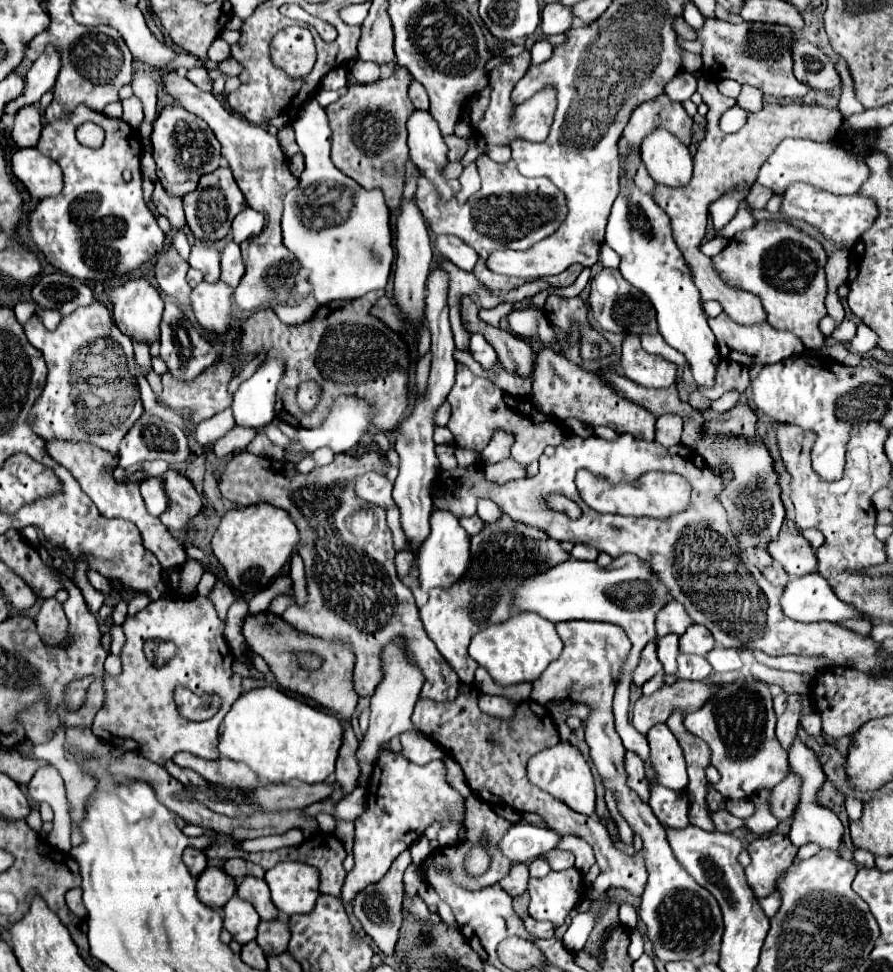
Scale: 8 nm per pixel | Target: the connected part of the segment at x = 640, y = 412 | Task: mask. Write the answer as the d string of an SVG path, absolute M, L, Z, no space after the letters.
M543 347L537 351L531 401L543 413L555 415L559 419L575 417L591 427L605 425L619 433L631 433L637 439L647 439L647 441L655 439L653 413L647 413L647 409L639 409L639 405L627 401L627 397L619 397L619 391L611 389L611 385L607 385L607 381L603 381L601 375L579 369L575 363L567 361L561 353L555 353L551 347Z

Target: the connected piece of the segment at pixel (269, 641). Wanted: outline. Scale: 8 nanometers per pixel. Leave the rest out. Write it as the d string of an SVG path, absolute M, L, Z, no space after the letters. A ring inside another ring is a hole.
M271 611L249 615L243 623L243 635L247 639L247 645L267 661L267 665L271 667L271 673L275 675L275 679L281 687L291 689L303 697L309 697L315 703L319 703L321 707L335 711L345 719L353 715L359 697L353 689L355 653L351 653L351 649L347 649L347 645L311 637L311 635L295 629L293 625L287 625L287 621L283 621L283 617L273 615ZM293 651L315 651L315 653L323 655L325 663L319 671L305 671L303 667L299 667Z

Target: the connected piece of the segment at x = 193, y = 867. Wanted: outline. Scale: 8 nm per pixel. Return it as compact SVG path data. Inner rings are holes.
M187 847L187 849L185 849L185 853L183 853L183 863L187 865L187 869L189 869L189 873L191 873L193 877L201 875L203 869L207 867L205 855L203 855L199 849L195 849L195 847Z

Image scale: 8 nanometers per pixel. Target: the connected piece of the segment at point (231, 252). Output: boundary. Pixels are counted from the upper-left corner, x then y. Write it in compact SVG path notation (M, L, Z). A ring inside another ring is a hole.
M227 243L225 251L221 253L221 279L229 285L229 287L237 287L241 277L245 273L243 261L241 261L241 251L237 243Z

